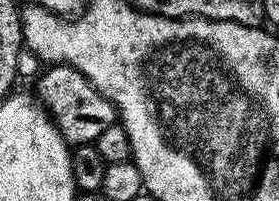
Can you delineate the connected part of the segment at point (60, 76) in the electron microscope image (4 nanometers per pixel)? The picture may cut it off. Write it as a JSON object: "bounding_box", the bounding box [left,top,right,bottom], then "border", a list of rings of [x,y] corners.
{"bounding_box":[36,64,115,147],"border":[[[61,64],[51,65],[41,71],[37,82],[36,97],[38,101],[46,107],[47,114],[54,119],[62,137],[71,147],[94,142],[96,136],[100,136],[100,132],[104,132],[104,128],[115,125],[115,106],[76,68]]]}

